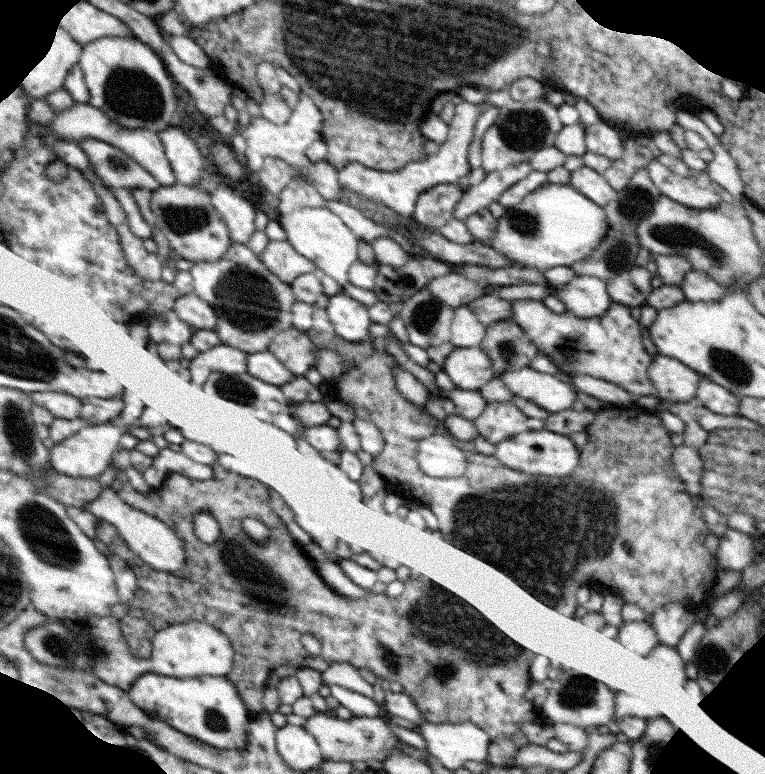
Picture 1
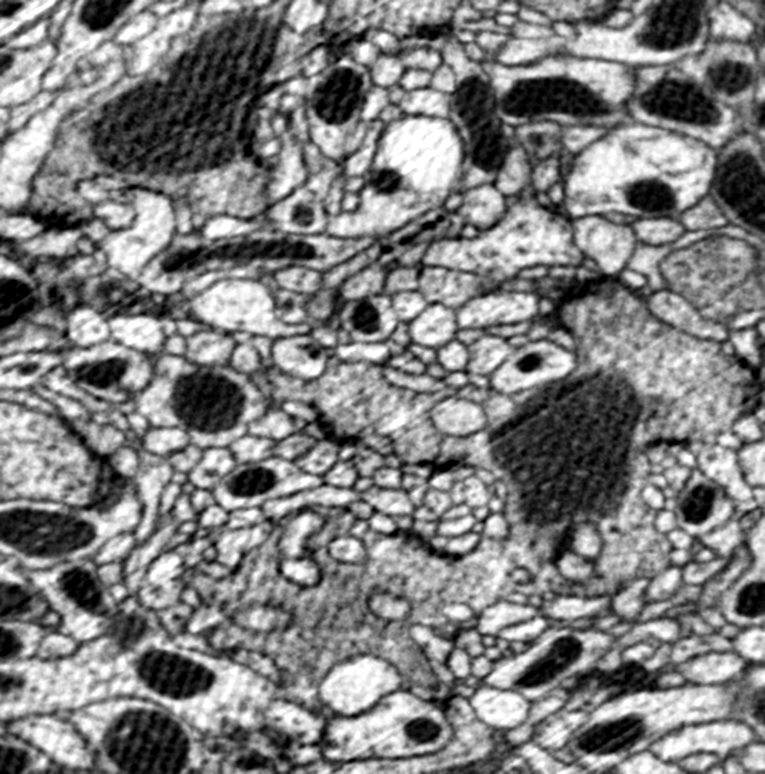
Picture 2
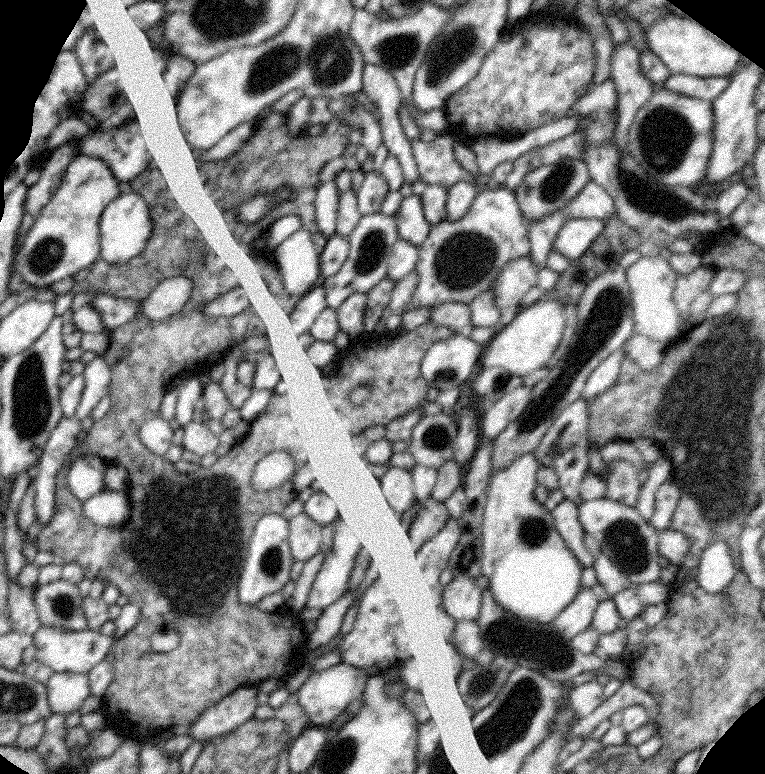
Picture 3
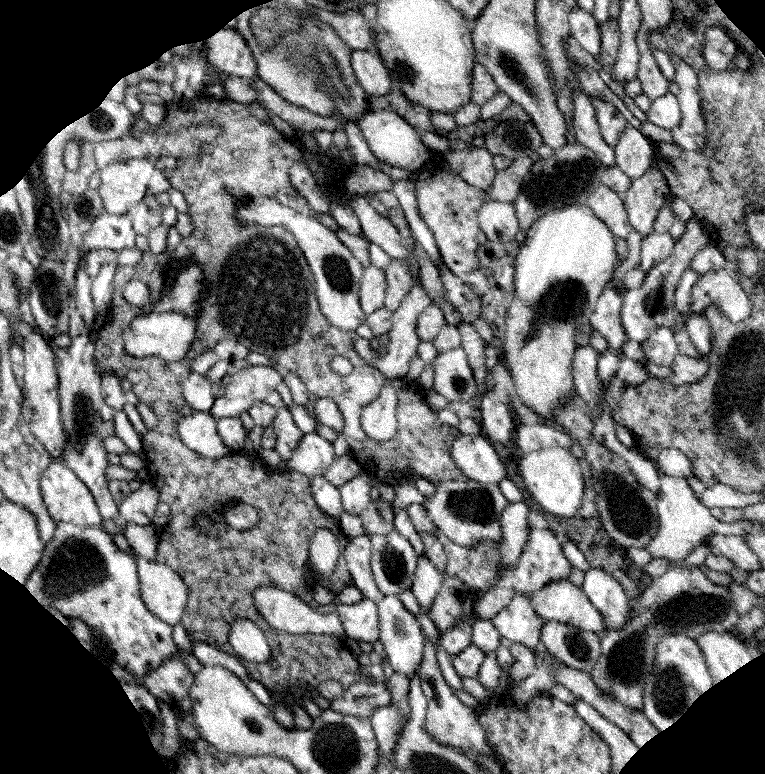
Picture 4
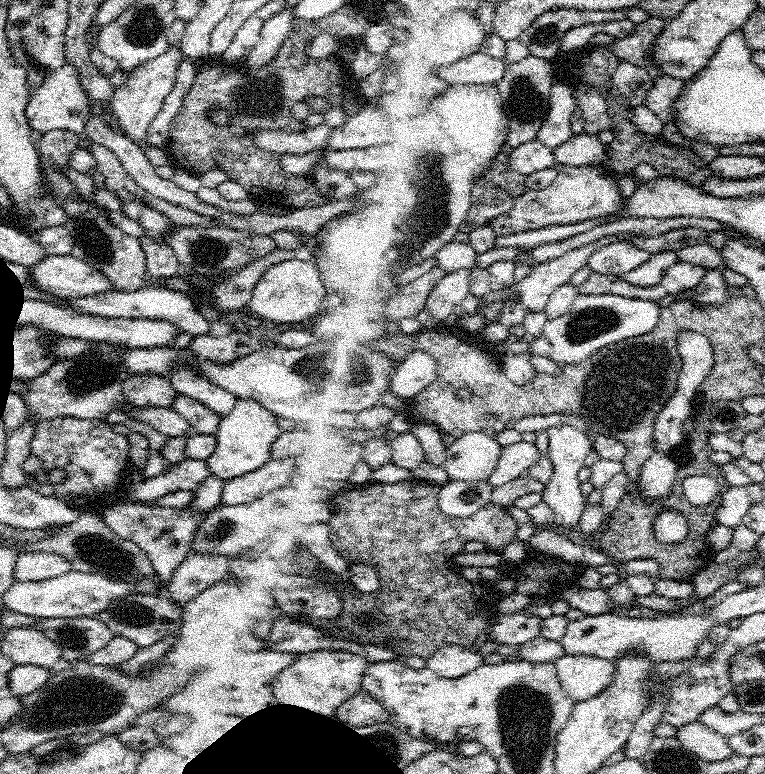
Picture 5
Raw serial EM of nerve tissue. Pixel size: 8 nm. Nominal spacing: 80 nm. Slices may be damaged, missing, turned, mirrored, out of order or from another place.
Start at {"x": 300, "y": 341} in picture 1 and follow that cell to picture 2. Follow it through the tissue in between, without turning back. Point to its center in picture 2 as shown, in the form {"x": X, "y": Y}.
{"x": 275, "y": 426}

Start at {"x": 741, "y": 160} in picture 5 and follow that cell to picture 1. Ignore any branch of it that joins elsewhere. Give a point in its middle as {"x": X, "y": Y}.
{"x": 715, "y": 398}

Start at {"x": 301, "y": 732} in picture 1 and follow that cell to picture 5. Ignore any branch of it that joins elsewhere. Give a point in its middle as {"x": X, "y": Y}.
{"x": 583, "y": 678}

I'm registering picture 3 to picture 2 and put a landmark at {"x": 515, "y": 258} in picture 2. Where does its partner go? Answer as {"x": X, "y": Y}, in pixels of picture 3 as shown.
{"x": 370, "y": 609}

